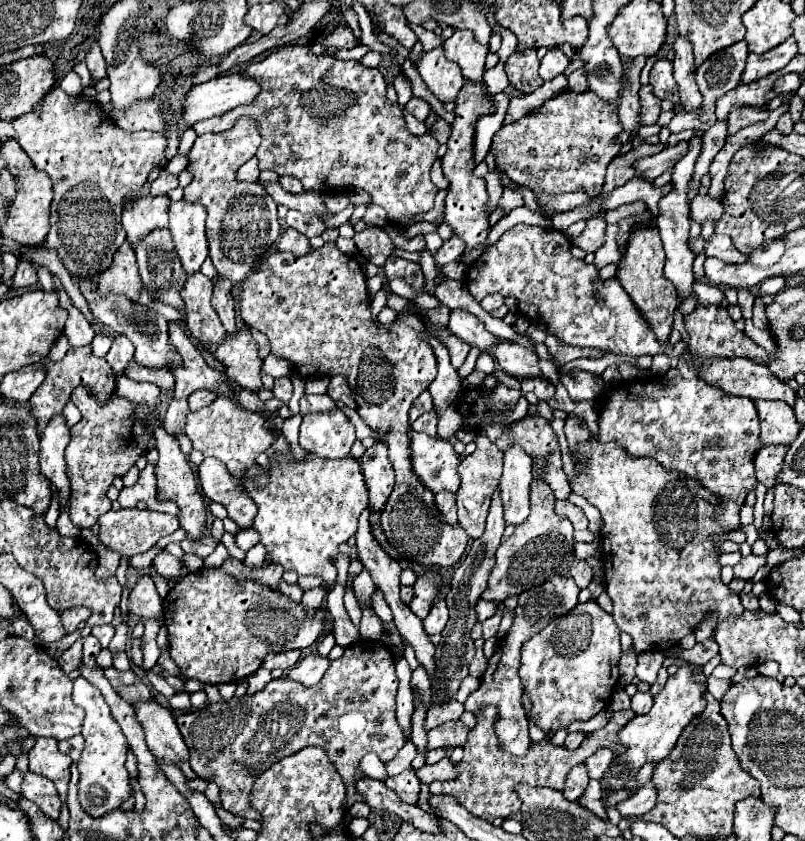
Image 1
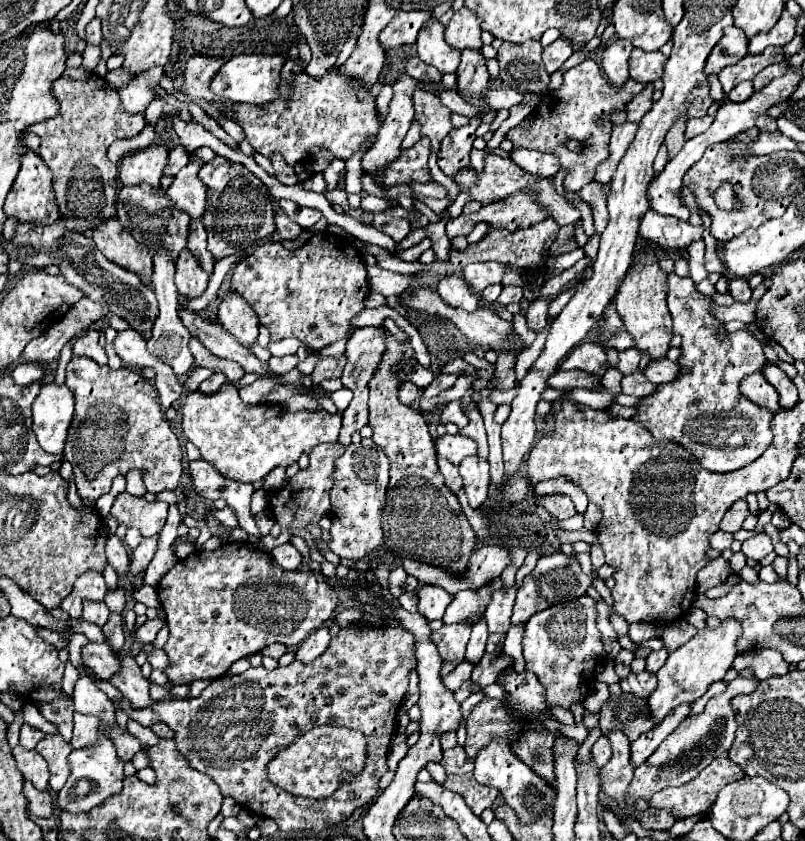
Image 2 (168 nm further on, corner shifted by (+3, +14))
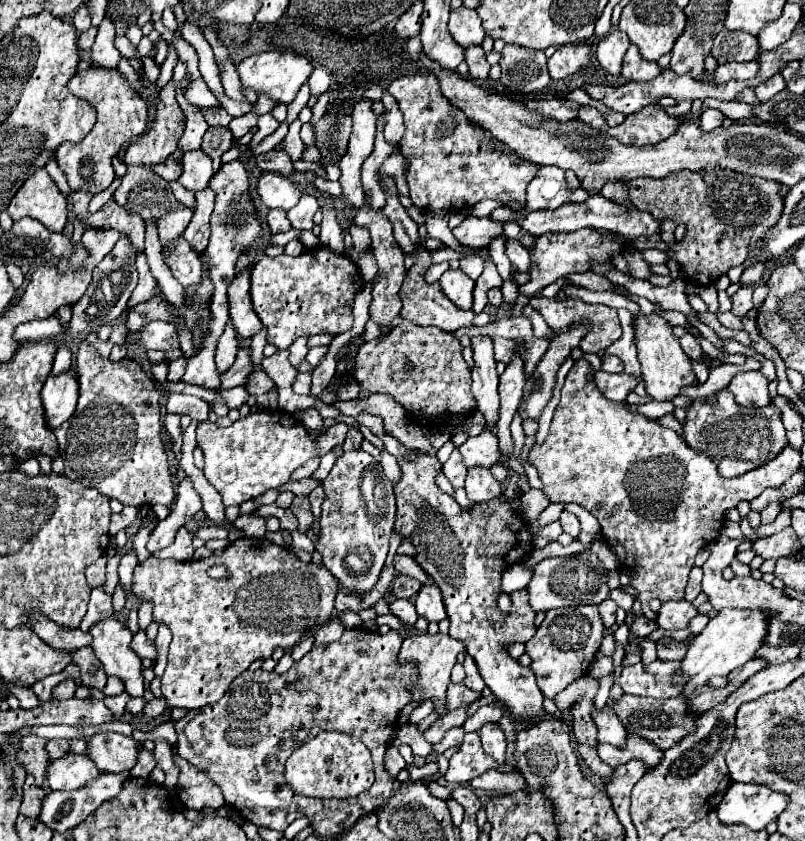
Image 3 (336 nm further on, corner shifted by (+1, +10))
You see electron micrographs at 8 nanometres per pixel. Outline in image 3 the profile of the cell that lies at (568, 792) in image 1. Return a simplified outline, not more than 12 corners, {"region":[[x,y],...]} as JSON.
{"region":[[598,606],[546,612],[526,642],[538,688],[554,700],[588,674]]}

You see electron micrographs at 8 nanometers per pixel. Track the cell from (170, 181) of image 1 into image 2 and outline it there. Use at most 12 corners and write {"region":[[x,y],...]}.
{"region":[[184,146],[170,150],[164,174],[174,176],[188,164]]}

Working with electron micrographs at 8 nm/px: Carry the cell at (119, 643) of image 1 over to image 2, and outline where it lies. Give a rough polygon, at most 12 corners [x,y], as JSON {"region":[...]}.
{"region":[[108,588],[104,602],[112,612],[124,610],[124,588]]}

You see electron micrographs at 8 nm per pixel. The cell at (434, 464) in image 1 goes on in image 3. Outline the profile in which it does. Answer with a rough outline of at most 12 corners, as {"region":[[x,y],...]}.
{"region":[[484,430],[458,452],[468,468],[498,462],[498,440]]}

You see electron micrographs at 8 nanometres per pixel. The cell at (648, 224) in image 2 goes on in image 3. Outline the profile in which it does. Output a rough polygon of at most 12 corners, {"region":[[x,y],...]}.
{"region":[[590,196],[582,204],[530,212],[532,236],[580,228],[614,230],[626,240],[660,234],[642,210]]}

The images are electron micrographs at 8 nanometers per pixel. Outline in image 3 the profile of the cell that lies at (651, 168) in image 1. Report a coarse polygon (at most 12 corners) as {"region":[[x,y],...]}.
{"region":[[708,108],[700,116],[702,130],[722,126],[724,114]]}

